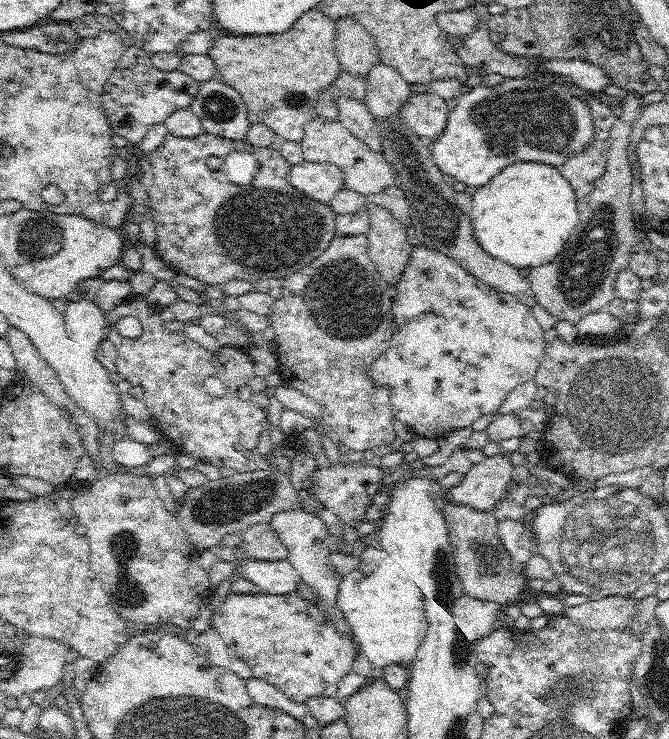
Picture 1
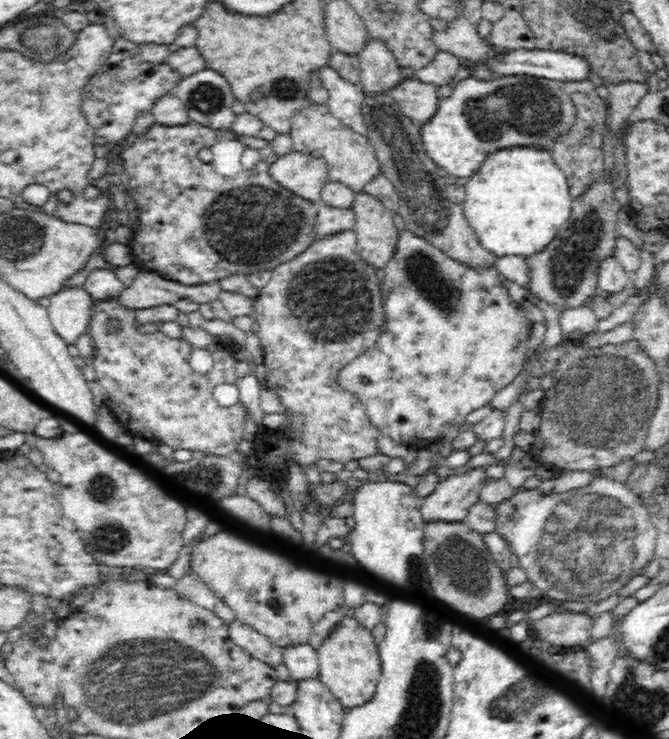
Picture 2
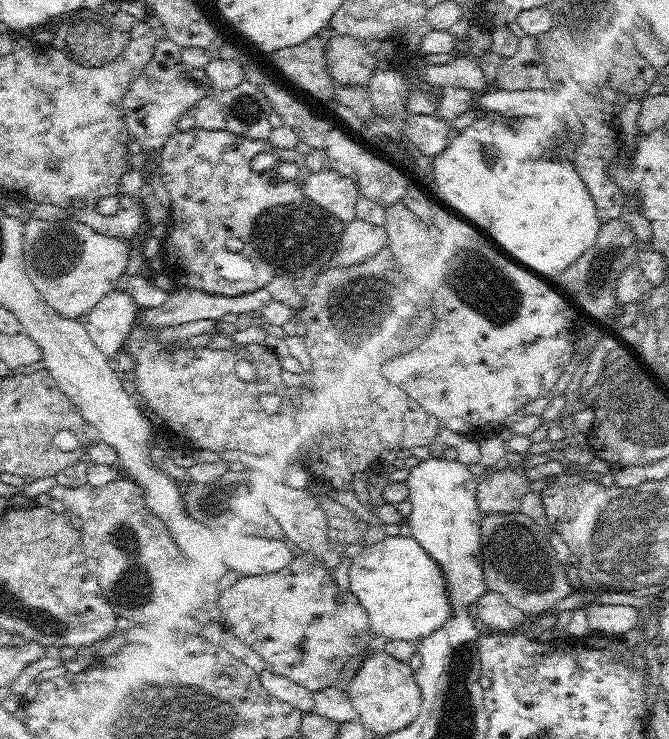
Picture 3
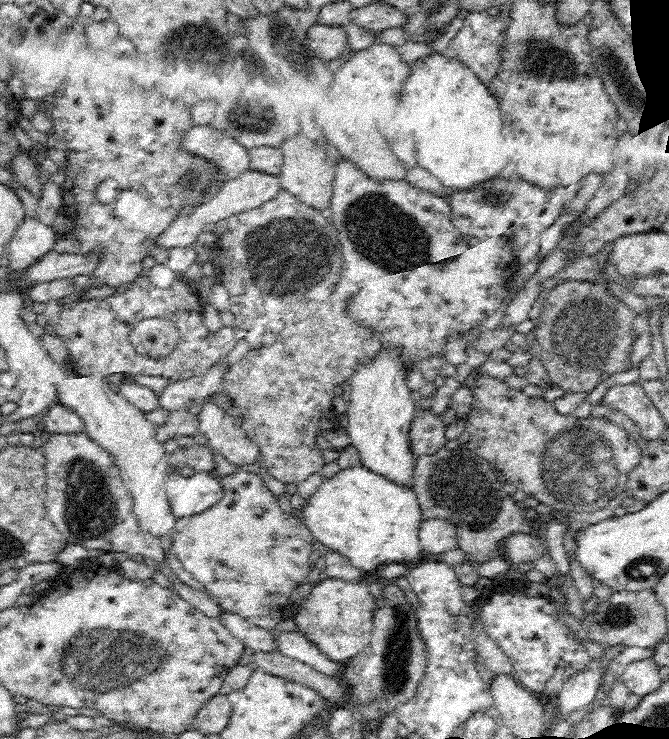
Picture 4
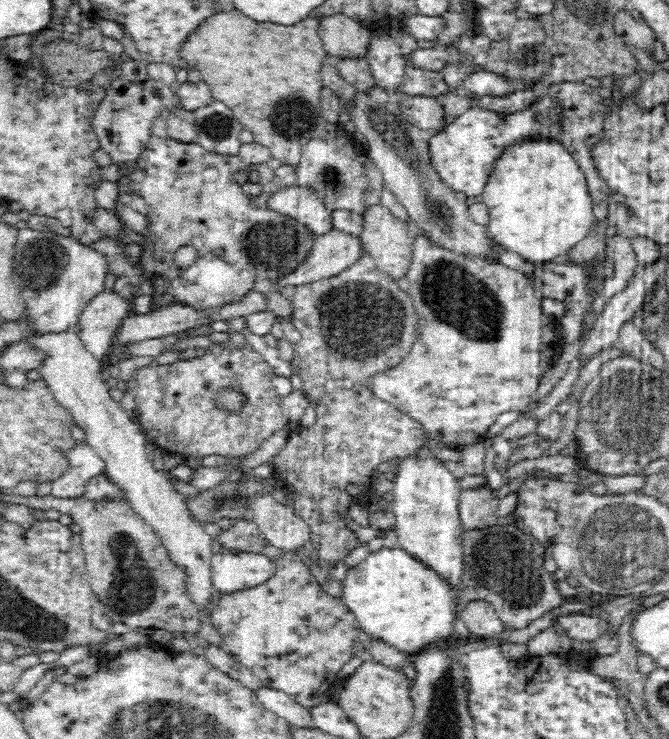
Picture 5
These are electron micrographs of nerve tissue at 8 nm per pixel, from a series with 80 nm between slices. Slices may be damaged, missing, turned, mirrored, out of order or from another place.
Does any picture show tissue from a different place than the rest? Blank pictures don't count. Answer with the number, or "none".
none

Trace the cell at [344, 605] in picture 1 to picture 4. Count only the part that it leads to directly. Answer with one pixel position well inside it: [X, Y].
[371, 519]

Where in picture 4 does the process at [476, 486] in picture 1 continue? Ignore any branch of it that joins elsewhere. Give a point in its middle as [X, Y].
[427, 436]

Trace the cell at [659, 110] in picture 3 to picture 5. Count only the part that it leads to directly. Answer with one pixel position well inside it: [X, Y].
[656, 89]

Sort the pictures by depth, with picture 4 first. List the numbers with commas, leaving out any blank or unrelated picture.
4, 5, 3, 2, 1

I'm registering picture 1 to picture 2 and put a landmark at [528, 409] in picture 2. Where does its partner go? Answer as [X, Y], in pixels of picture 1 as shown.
[545, 411]

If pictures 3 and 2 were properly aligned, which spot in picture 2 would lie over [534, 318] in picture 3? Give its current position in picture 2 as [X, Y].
[486, 320]

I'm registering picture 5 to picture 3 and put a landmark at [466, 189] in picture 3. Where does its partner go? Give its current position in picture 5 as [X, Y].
[463, 168]

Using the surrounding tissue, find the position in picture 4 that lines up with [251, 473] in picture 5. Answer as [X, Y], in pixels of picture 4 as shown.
[206, 394]

